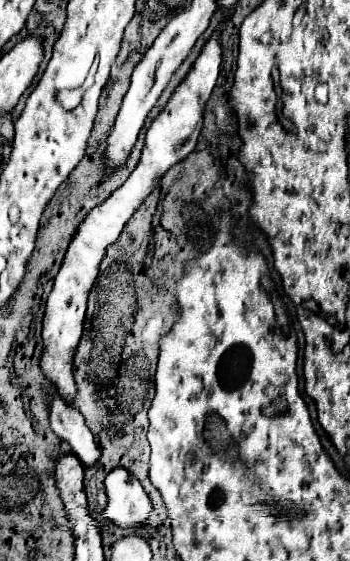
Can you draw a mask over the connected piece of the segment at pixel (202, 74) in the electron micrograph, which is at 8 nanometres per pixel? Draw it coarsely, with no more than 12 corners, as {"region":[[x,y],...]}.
{"region":[[219,36],[151,122],[137,168],[79,224],[43,318],[41,368],[75,398],[73,354],[105,248],[197,144]]}

